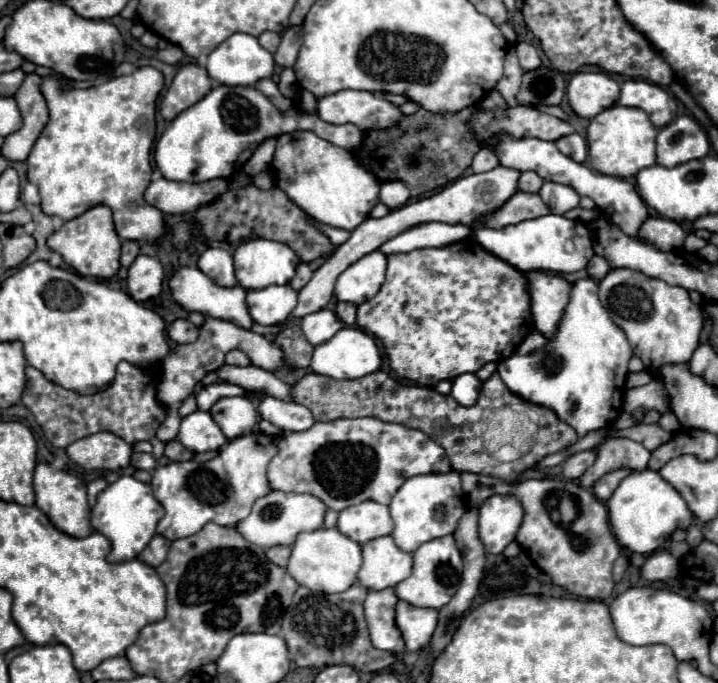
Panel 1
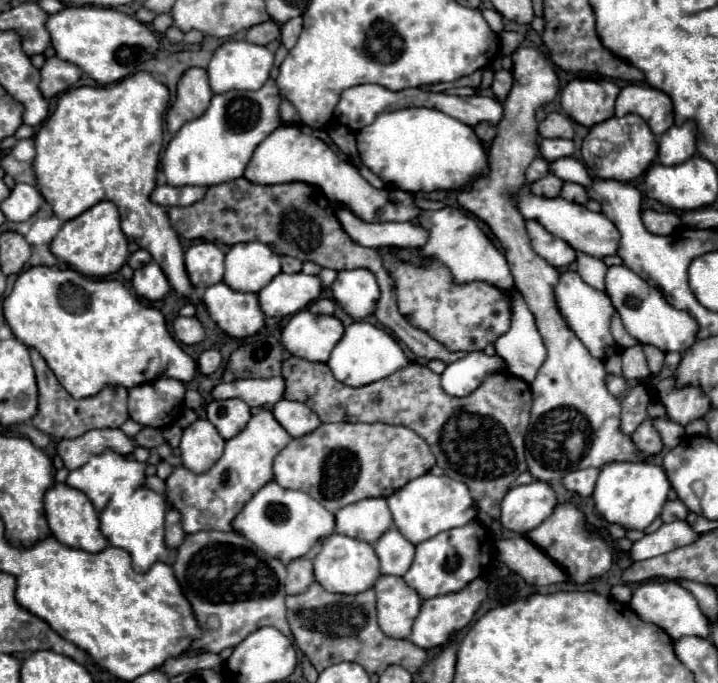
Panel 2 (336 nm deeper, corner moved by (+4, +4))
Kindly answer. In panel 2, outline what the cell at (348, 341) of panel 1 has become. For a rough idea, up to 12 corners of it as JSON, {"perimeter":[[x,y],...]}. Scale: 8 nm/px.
{"perimeter":[[353,322],[327,362],[347,386],[373,384],[411,360],[391,334]]}

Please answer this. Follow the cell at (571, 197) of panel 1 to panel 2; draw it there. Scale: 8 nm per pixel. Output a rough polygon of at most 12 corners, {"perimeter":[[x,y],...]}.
{"perimeter":[[565,182],[561,198],[587,204],[585,186]]}

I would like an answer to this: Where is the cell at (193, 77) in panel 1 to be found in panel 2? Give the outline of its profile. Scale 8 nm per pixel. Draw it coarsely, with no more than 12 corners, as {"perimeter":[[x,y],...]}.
{"perimeter":[[189,68],[167,112],[175,134],[199,118],[211,102],[203,68]]}

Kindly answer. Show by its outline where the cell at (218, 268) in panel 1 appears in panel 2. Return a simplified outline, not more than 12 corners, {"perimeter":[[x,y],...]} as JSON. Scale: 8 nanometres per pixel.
{"perimeter":[[213,242],[193,244],[185,268],[193,288],[223,280],[225,254]]}

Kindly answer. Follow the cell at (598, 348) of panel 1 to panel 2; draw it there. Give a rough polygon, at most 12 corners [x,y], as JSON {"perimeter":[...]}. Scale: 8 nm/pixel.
{"perimeter":[[609,374],[607,388],[613,396],[621,396],[627,390],[623,376]]}

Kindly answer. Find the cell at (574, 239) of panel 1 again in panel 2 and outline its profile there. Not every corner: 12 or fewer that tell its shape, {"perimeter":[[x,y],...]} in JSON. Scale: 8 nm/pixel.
{"perimeter":[[527,222],[533,250],[555,268],[575,260],[565,240]]}

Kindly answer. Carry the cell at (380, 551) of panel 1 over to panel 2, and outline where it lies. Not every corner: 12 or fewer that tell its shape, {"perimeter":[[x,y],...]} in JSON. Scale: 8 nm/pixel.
{"perimeter":[[397,528],[377,540],[381,574],[403,576],[415,546]]}

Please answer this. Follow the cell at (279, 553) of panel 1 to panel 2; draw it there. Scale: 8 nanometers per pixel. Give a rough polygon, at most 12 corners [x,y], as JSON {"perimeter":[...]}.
{"perimeter":[[313,562],[287,564],[287,594],[301,594],[315,582]]}

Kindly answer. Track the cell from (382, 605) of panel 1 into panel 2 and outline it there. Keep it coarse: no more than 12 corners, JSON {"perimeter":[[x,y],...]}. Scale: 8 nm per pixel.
{"perimeter":[[401,576],[375,592],[381,630],[409,638],[419,594]]}

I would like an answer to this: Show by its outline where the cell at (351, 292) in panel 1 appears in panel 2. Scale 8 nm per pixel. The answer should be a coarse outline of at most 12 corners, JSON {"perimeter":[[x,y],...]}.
{"perimeter":[[365,268],[341,270],[333,298],[355,320],[375,312],[379,284]]}

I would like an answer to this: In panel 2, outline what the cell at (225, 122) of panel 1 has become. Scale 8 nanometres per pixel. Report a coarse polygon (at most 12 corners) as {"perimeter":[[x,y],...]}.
{"perimeter":[[275,80],[215,94],[163,154],[169,186],[241,178],[283,124]]}

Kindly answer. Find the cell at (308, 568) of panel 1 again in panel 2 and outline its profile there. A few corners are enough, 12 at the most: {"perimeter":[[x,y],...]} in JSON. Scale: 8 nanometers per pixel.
{"perimeter":[[331,534],[315,556],[327,592],[361,594],[381,576],[373,546]]}

